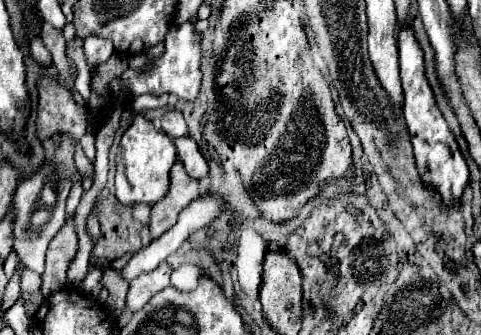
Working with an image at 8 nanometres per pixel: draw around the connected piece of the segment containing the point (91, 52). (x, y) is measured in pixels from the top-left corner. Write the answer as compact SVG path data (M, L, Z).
M87 36L83 40L83 52L85 52L85 58L87 58L87 66L95 68L97 64L103 64L103 62L109 60L109 56L113 54L113 44L111 44L111 40Z

